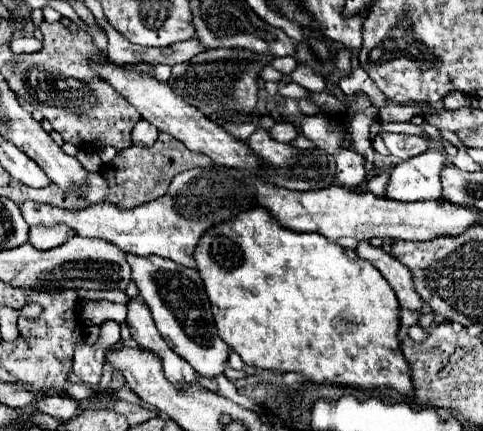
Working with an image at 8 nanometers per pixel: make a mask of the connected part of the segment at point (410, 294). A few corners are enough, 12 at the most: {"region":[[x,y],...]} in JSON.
{"region":[[368,240],[356,254],[382,272],[402,308],[422,310],[404,264]]}

